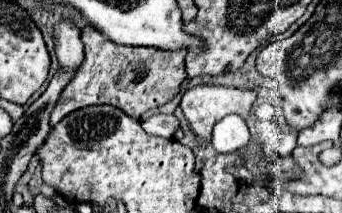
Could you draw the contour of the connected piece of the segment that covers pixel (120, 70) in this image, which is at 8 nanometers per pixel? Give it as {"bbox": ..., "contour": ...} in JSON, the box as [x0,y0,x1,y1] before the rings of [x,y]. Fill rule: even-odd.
{"bbox":[49,26,185,126],"contour":[[[91,26],[81,30],[81,42],[85,44],[85,64],[63,88],[49,118],[51,126],[57,126],[69,112],[93,104],[111,104],[127,116],[139,118],[143,112],[159,108],[179,94],[179,86],[185,80],[185,48],[159,50],[151,46],[119,46],[105,40],[105,36]]]}

